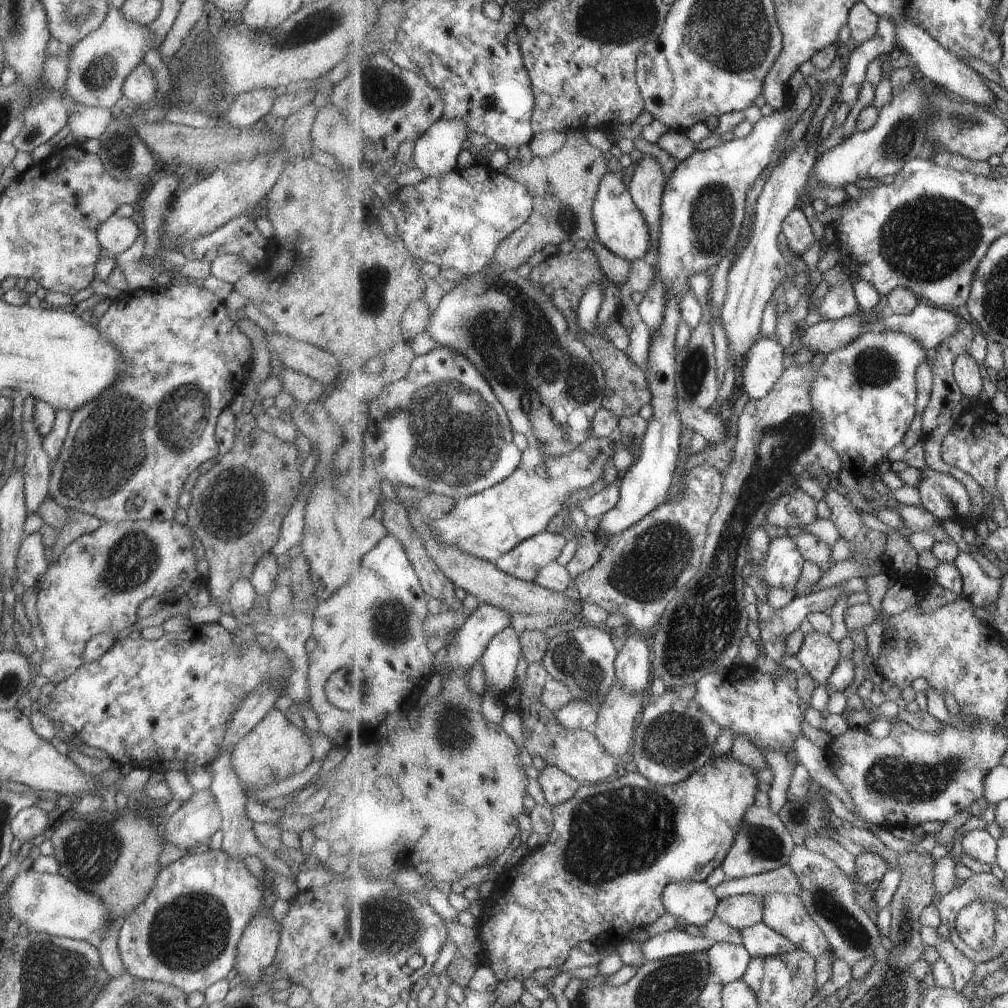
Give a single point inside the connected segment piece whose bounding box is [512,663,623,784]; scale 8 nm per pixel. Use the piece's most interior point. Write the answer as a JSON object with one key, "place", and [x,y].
{"place":[579,752]}

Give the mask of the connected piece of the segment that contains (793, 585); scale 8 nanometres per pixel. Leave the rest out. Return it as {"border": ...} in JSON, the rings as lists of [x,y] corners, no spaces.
{"border":[[[790,533],[772,541],[768,558],[764,558],[762,564],[754,565],[755,574],[768,580],[772,587],[797,590],[807,561],[794,534]]]}

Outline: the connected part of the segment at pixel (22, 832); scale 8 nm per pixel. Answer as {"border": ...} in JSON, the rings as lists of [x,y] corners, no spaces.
{"border":[[[36,805],[23,808],[11,820],[11,829],[14,836],[22,843],[36,838],[39,834],[49,833],[48,812]]]}

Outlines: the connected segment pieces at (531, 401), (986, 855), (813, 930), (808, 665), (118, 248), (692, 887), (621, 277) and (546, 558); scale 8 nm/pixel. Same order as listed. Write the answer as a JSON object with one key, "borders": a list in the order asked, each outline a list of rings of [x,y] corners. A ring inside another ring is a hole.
{"borders":[[[[488,265],[484,270],[476,274],[462,276],[456,283],[448,284],[447,292],[431,318],[428,334],[436,343],[437,348],[448,346],[448,348],[458,350],[460,354],[468,356],[483,371],[484,376],[488,378],[488,382],[491,382],[492,386],[495,387],[496,394],[499,395],[500,400],[507,407],[508,414],[514,422],[515,431],[523,433],[528,438],[530,446],[542,450],[548,456],[558,458],[561,453],[572,454],[574,450],[579,449],[583,442],[593,437],[592,431],[594,430],[596,415],[600,414],[600,410],[605,407],[607,385],[602,378],[596,355],[592,354],[592,350],[588,348],[588,343],[584,341],[584,336],[580,338],[572,332],[567,314],[564,314],[564,311],[556,306],[554,298],[548,294],[549,287],[540,285],[536,280],[532,280],[532,277],[534,276],[522,276],[517,268],[514,268],[514,270],[502,270],[502,266],[492,265]]],[[[974,829],[962,839],[965,853],[983,864],[997,864],[999,840],[996,840],[986,829]]],[[[786,893],[766,895],[766,921],[774,930],[786,935],[816,958],[832,951],[832,944],[823,928],[812,918],[801,896]]],[[[814,628],[814,632],[807,635],[798,658],[815,680],[828,685],[830,676],[836,672],[843,659],[840,641],[836,642],[832,636],[822,634]]],[[[112,215],[97,230],[97,237],[102,247],[110,253],[119,255],[126,252],[140,235],[138,218]]],[[[675,882],[664,890],[668,912],[700,928],[708,926],[722,902],[715,888],[704,882]]],[[[590,240],[583,244],[583,246],[588,247],[589,249],[594,250],[598,254],[598,260],[604,268],[604,274],[616,282],[621,287],[630,280],[632,276],[632,266],[634,266],[631,260],[627,258],[622,258],[619,254],[612,252],[604,243],[600,240]]],[[[543,532],[522,542],[497,561],[498,568],[515,577],[534,582],[540,570],[550,566],[568,544],[563,533]]]]}

